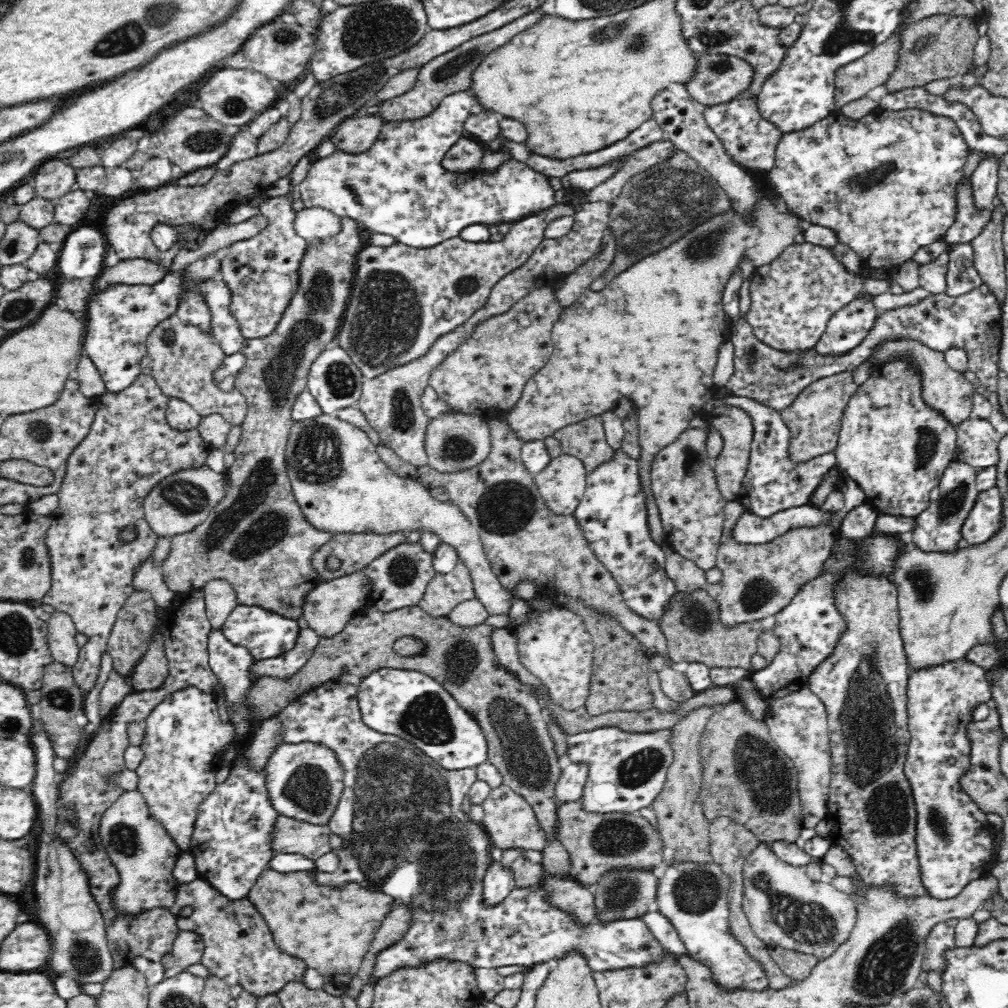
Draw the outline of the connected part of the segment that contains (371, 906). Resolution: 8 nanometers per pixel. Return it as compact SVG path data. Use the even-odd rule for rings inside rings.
M268 866L247 897L266 919L275 944L283 952L302 960L345 992L360 973L370 944L395 900L358 881L346 881L343 885L318 883L316 873L316 869L284 872Z

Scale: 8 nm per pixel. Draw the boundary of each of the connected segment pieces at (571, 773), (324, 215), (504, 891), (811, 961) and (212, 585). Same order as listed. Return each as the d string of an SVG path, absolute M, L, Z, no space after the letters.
M571 761L555 786L558 802L578 800L582 797L586 780L588 780L588 763L586 761Z
M304 207L294 220L296 233L308 239L326 240L342 232L342 217L322 207Z
M490 860L487 873L483 878L481 904L485 908L498 906L498 904L507 901L514 888L516 888L515 878L509 871L509 867L504 867L500 863Z
M782 946L770 947L770 957L774 963L793 980L802 981L810 976L811 971L820 962L817 956L804 954L796 950L787 950Z
M210 580L203 587L206 614L213 630L222 630L230 612L239 606L234 588L226 580Z

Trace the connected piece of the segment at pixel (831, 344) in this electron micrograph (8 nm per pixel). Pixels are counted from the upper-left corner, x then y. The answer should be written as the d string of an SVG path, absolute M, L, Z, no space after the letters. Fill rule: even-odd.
M854 300L836 311L828 321L816 349L820 353L845 353L862 342L878 314L870 300Z

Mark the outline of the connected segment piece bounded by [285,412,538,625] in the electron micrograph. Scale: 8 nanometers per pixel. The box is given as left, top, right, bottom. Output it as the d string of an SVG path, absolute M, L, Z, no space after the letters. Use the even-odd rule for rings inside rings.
M322 413L313 419L302 419L293 421L293 425L289 430L287 445L285 448L285 460L287 474L291 481L293 494L296 501L300 505L303 514L308 518L310 524L324 530L325 532L413 532L420 530L432 530L440 536L440 542L448 543L458 551L460 560L468 565L472 582L475 586L475 597L472 600L466 600L455 606L448 614L448 617L456 624L460 625L477 625L484 622L490 615L508 614L512 602L513 595L527 601L537 598L536 587L529 582L522 582L521 586L510 594L504 591L498 582L497 576L493 574L488 559L483 549L483 544L479 538L478 532L473 528L468 518L460 510L460 507L451 501L440 502L433 498L430 490L424 488L414 478L401 478L382 462L376 445L371 438L355 424L342 420L338 416L332 416Z

